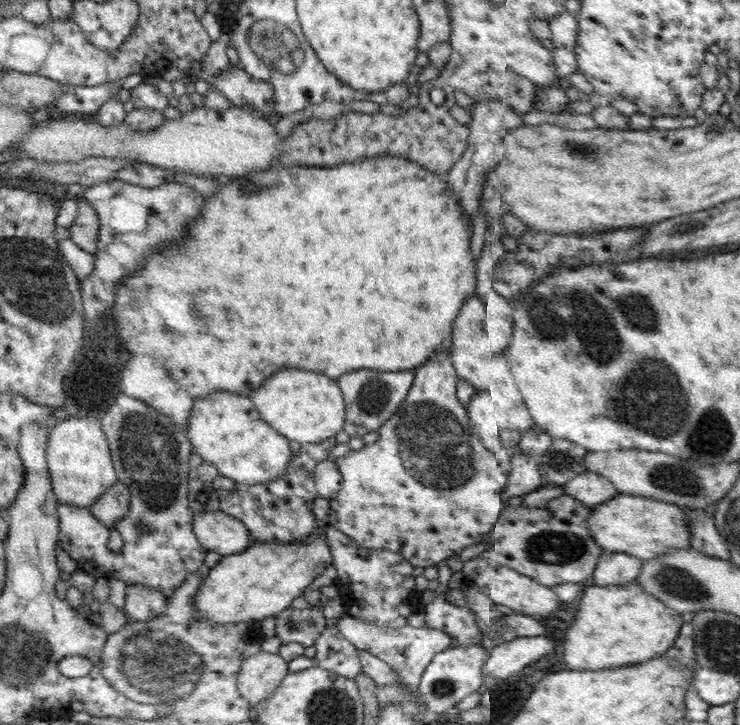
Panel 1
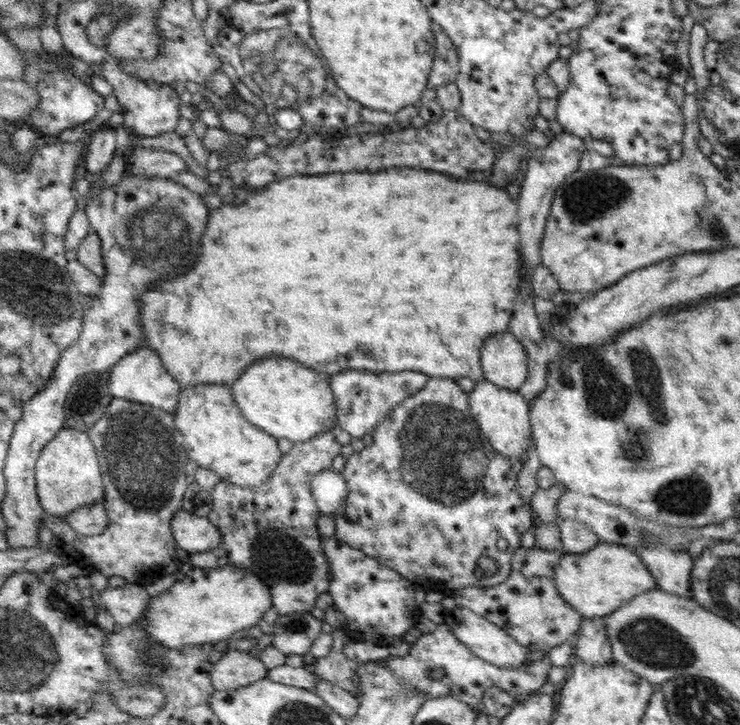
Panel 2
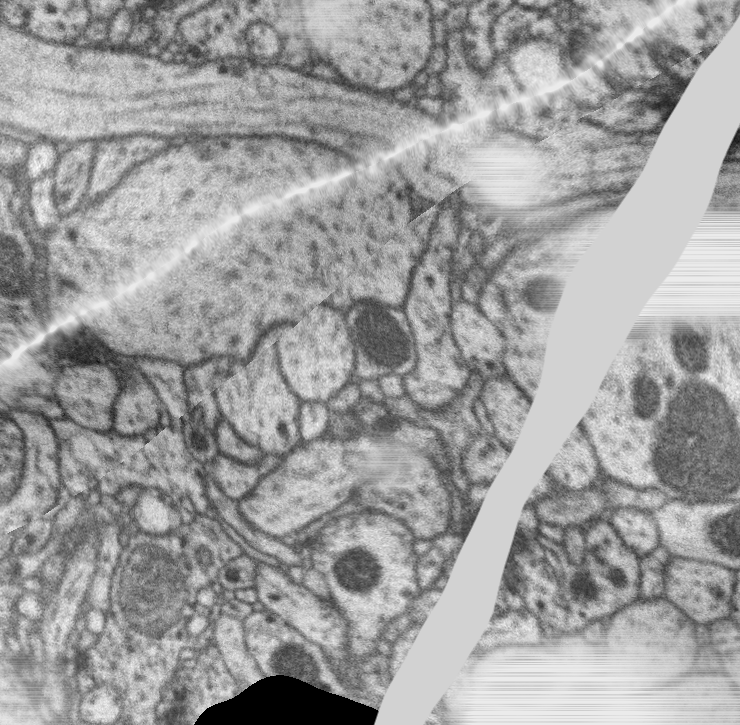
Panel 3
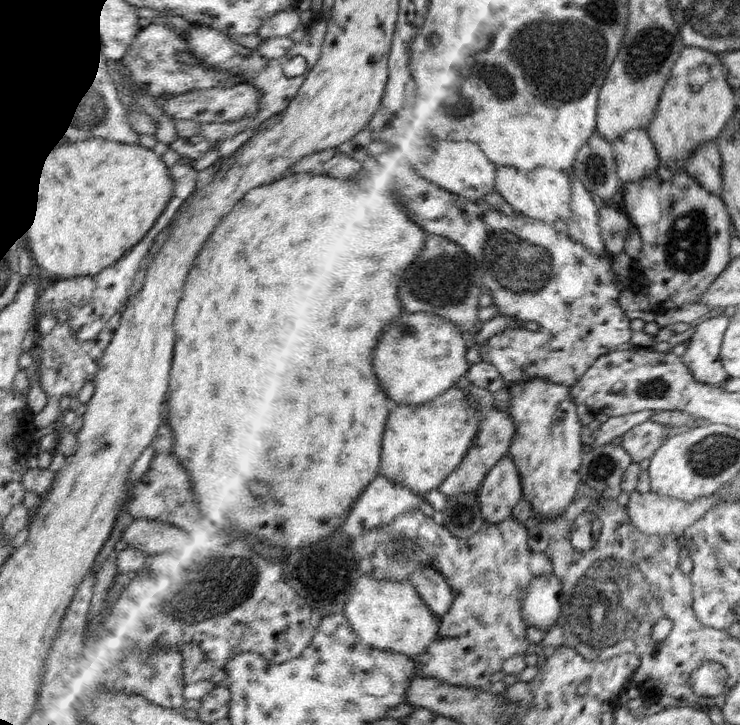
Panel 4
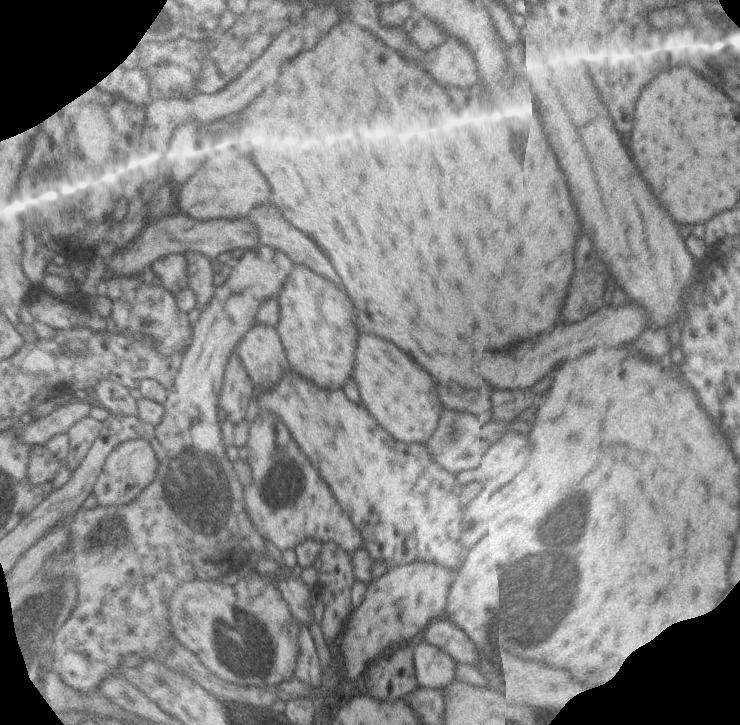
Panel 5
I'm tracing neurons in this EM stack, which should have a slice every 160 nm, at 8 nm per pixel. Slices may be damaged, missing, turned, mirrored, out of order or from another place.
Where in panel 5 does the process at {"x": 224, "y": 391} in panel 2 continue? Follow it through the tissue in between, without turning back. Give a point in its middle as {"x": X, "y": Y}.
{"x": 319, "y": 319}

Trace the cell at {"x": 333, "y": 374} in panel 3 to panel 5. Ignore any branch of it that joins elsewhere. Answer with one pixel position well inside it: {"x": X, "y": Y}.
{"x": 398, "y": 393}

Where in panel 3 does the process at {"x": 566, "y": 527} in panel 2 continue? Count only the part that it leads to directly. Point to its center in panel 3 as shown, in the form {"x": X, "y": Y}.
{"x": 635, "y": 528}

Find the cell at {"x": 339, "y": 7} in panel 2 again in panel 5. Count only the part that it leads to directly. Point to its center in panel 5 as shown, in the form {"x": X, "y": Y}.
{"x": 695, "y": 146}

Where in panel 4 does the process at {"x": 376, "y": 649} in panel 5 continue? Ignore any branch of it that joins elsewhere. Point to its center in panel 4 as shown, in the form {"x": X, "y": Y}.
{"x": 544, "y": 194}

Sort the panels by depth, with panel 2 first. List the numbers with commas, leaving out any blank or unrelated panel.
2, 1, 4, 3, 5

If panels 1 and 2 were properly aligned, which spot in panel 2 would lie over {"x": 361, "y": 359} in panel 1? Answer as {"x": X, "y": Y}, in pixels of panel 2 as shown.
{"x": 369, "y": 361}

